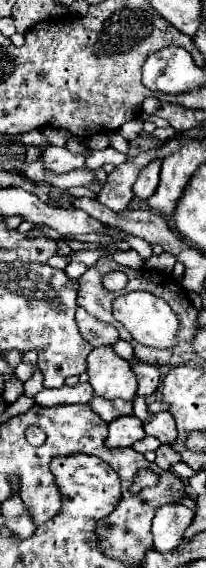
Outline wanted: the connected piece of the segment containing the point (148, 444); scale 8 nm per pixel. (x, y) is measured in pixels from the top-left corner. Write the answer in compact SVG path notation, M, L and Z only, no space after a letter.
M146 435L144 439L136 441L136 445L132 445L132 449L134 449L134 451L140 451L140 453L146 453L146 451L156 451L158 445L160 445L160 441L156 441L156 437Z

